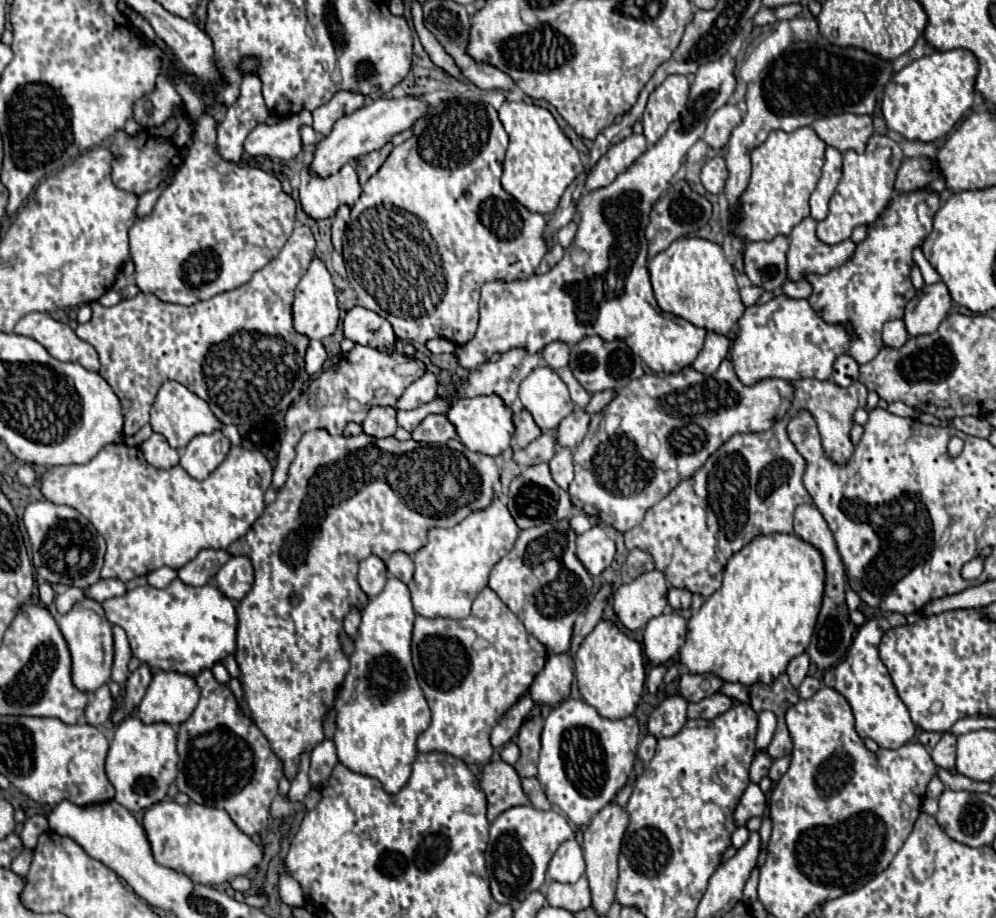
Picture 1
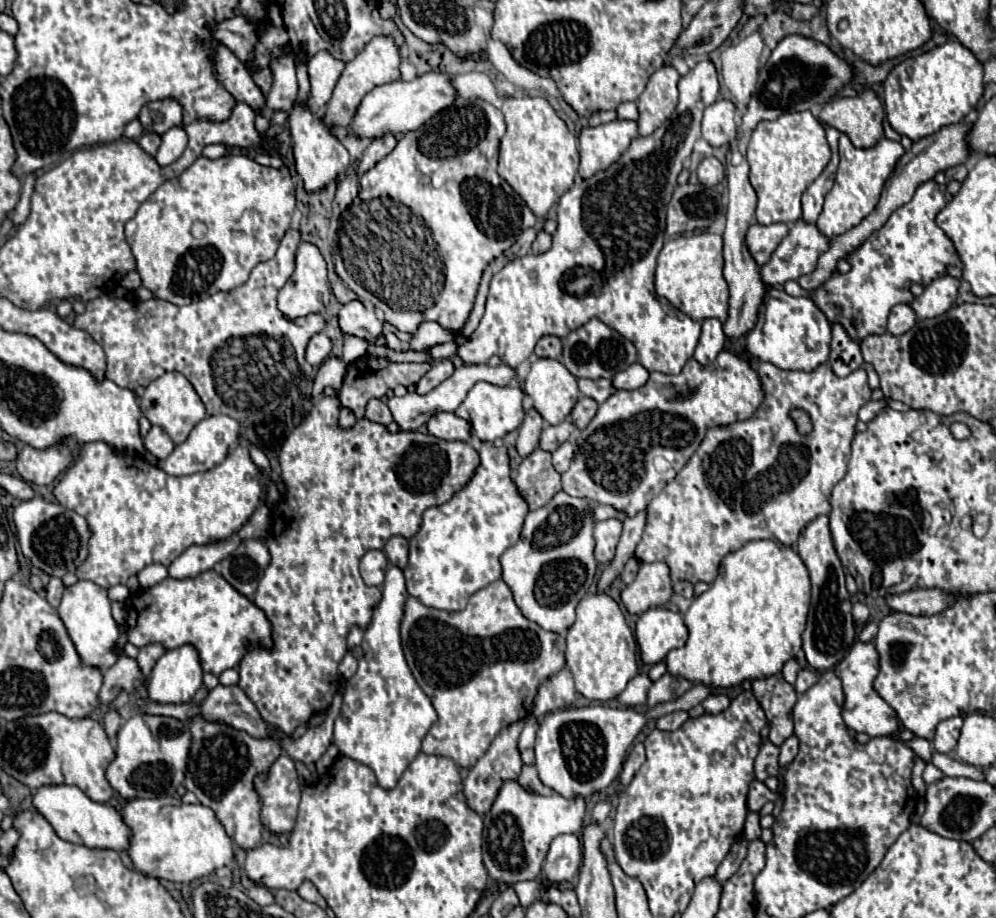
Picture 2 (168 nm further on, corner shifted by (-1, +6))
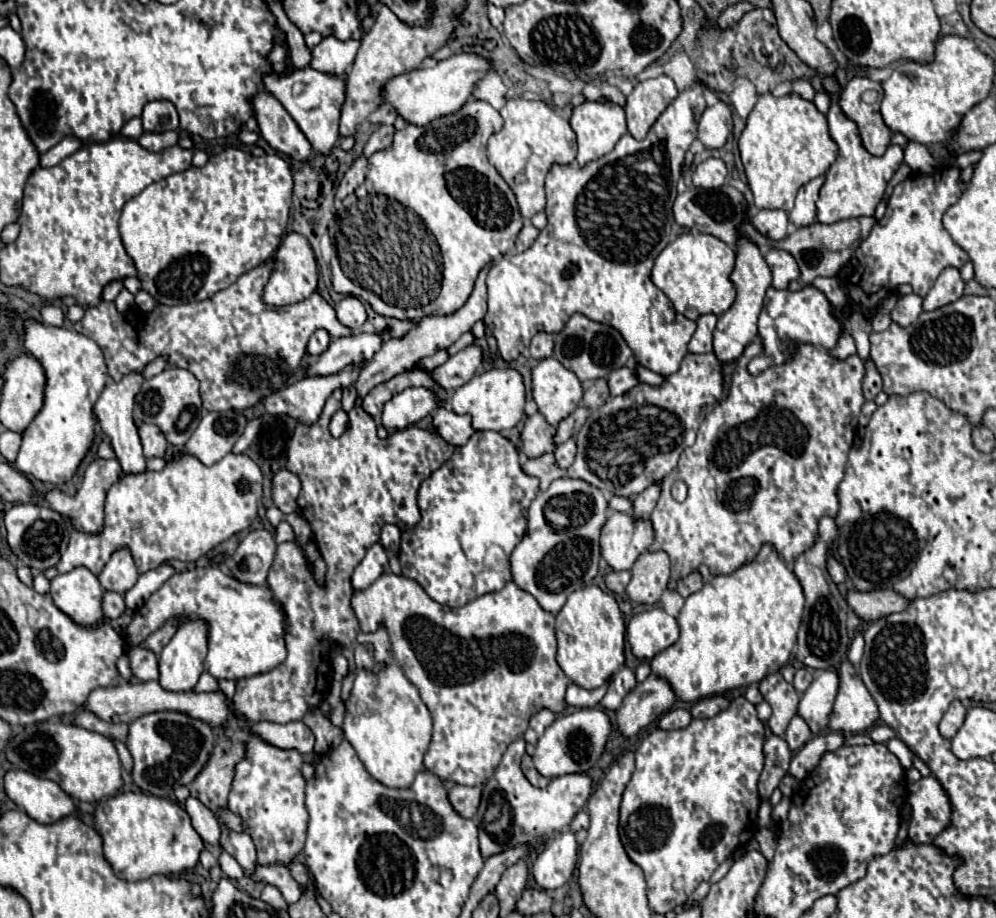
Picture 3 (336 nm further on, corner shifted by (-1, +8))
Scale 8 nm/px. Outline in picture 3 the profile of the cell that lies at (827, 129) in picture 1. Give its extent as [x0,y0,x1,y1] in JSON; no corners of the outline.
[838,77,892,155]

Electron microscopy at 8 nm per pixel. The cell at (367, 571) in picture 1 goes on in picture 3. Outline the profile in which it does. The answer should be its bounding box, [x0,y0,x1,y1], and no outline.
[352,543,388,591]

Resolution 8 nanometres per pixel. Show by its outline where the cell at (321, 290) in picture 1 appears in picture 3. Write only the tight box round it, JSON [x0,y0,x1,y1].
[262,233,318,307]

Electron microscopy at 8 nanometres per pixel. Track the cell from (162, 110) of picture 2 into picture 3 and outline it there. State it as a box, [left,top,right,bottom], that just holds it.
[142,101,178,133]

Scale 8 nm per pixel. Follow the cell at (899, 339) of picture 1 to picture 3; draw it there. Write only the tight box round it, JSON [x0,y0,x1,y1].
[890,293,922,327]

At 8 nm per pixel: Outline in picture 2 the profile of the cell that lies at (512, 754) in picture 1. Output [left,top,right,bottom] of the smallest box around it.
[518,715,538,751]

